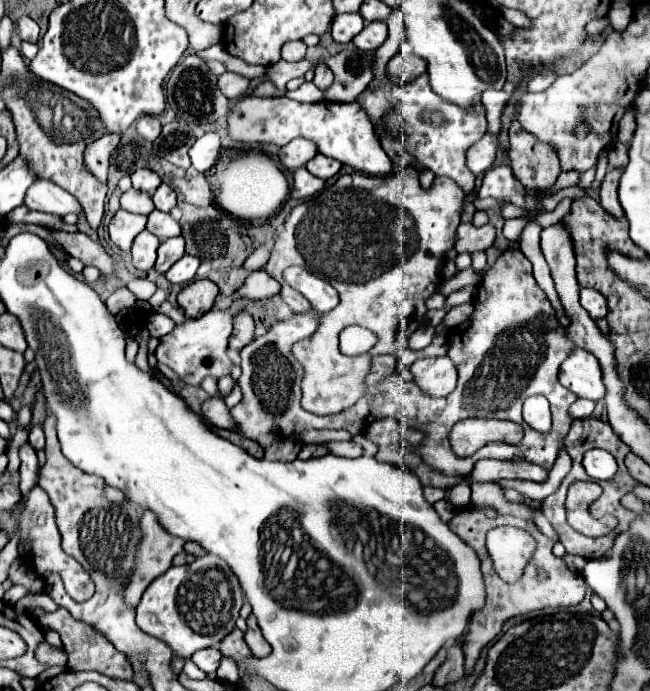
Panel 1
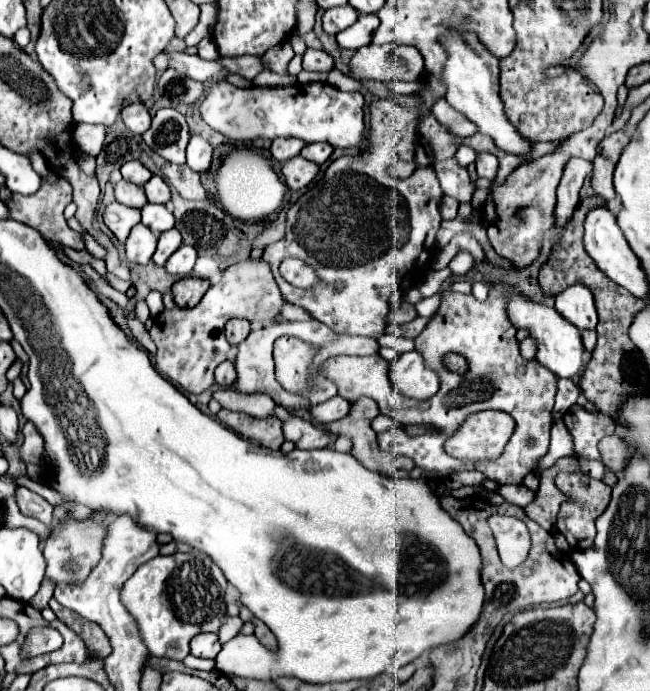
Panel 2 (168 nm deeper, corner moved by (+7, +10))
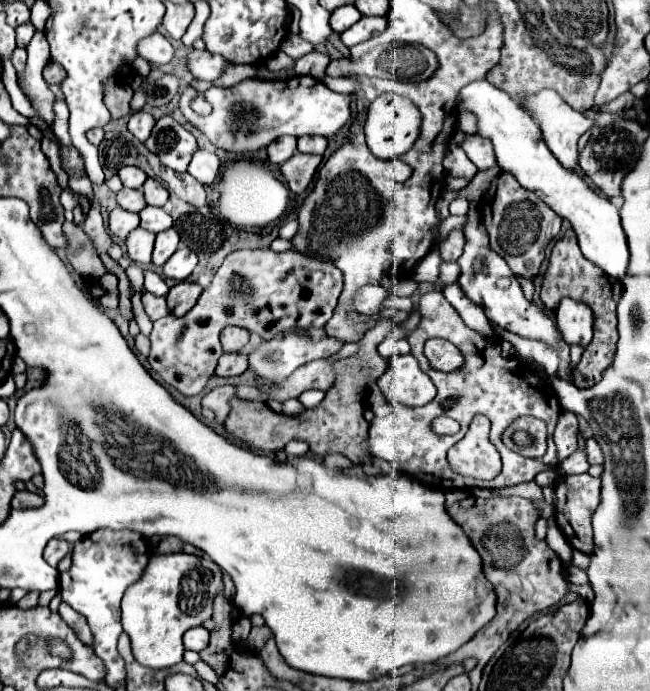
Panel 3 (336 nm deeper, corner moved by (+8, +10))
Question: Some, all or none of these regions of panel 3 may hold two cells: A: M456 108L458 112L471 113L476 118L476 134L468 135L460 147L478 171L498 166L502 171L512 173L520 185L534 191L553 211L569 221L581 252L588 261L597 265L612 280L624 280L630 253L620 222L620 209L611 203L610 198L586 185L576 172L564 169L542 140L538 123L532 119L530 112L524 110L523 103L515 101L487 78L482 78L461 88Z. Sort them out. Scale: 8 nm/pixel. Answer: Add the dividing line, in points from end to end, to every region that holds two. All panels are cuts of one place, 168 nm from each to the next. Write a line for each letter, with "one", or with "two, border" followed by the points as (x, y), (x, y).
A: two, border (476, 134), (484, 136), (490, 142), (497, 165)

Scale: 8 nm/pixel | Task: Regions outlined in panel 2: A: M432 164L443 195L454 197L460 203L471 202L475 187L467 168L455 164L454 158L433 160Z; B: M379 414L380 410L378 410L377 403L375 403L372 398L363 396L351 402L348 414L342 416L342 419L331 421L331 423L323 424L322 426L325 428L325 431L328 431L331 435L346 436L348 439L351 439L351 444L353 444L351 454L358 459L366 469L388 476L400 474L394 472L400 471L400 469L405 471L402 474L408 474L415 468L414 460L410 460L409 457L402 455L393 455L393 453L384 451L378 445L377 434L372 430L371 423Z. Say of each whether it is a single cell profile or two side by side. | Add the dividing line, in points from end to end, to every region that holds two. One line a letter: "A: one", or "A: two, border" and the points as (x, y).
A: one
B: one

